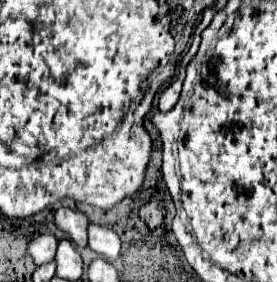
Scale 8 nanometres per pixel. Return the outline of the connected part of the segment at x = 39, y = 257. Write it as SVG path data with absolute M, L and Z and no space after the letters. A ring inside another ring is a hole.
M39 234L29 244L29 254L33 256L33 260L35 260L37 266L53 260L53 254L57 254L57 242L59 240L53 234Z

